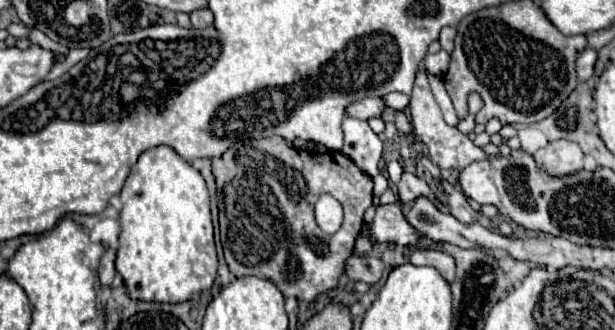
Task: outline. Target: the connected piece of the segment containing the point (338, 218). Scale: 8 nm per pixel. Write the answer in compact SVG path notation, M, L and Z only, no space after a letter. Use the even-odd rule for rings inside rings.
M323 194L315 204L315 220L317 220L319 228L325 234L337 232L341 228L341 224L343 224L343 208L341 208L341 204L333 196Z

